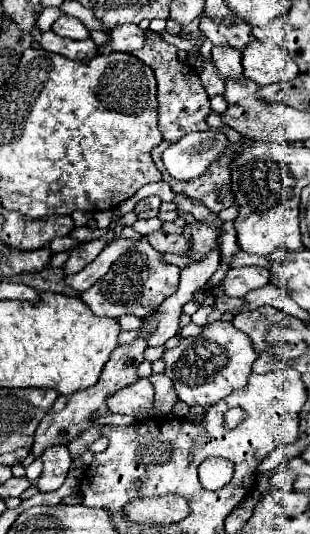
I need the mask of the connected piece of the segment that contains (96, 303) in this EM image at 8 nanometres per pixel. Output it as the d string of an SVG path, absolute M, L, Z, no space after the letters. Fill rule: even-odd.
M142 237L128 253L120 255L116 263L112 263L110 271L104 279L96 281L80 299L98 315L98 317L120 317L120 315L136 315L144 317L152 307L160 305L166 297L176 293L180 281L180 267L166 265L160 259L160 253L150 247L150 243Z

